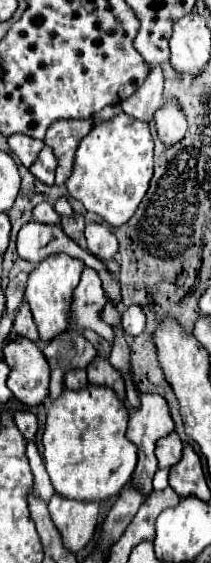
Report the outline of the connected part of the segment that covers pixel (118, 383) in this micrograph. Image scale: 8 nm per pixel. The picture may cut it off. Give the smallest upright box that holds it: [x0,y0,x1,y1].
[86,355,126,401]

